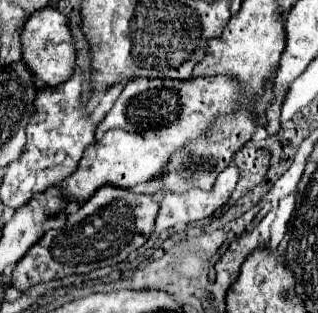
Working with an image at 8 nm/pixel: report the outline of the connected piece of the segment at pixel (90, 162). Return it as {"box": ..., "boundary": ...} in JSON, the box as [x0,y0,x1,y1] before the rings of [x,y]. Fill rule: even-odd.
{"box":[57,77,241,201],"boundary":[[[205,77],[205,79],[131,79],[125,89],[121,91],[119,99],[115,101],[111,113],[105,115],[103,123],[95,129],[95,143],[85,149],[83,159],[79,161],[79,167],[75,173],[71,173],[65,181],[61,181],[57,187],[61,189],[61,195],[67,201],[87,201],[97,189],[103,185],[113,185],[121,189],[131,189],[143,181],[151,181],[159,175],[159,171],[165,167],[165,161],[183,147],[189,139],[197,137],[199,133],[209,131],[209,125],[215,117],[221,113],[229,113],[237,105],[237,97],[241,95],[241,87],[235,81],[229,81],[229,77]]]}

